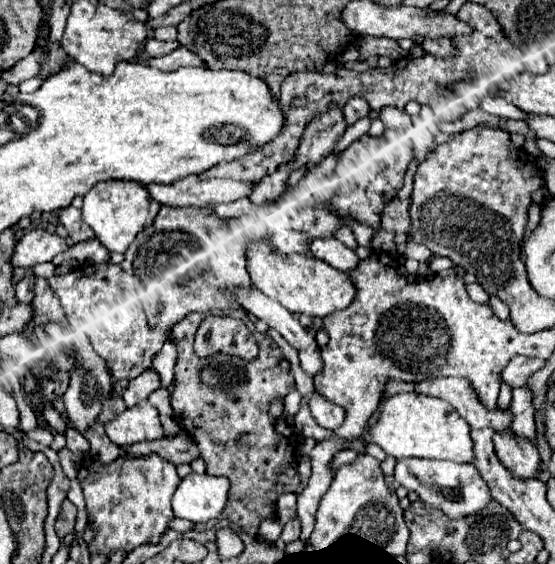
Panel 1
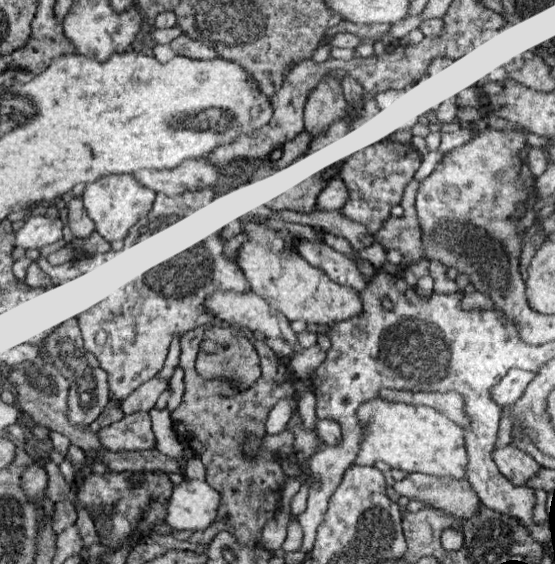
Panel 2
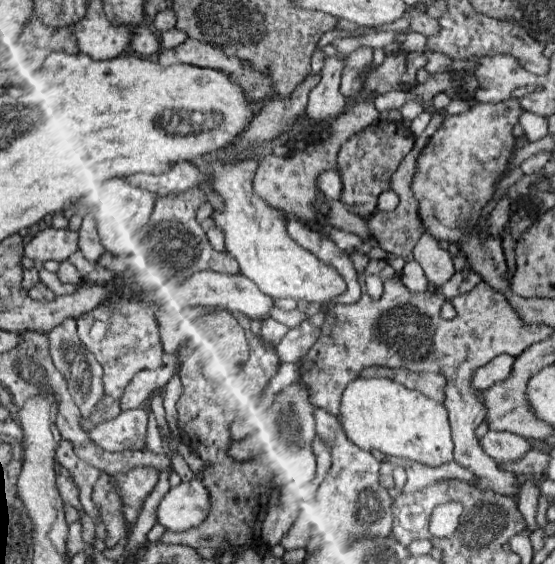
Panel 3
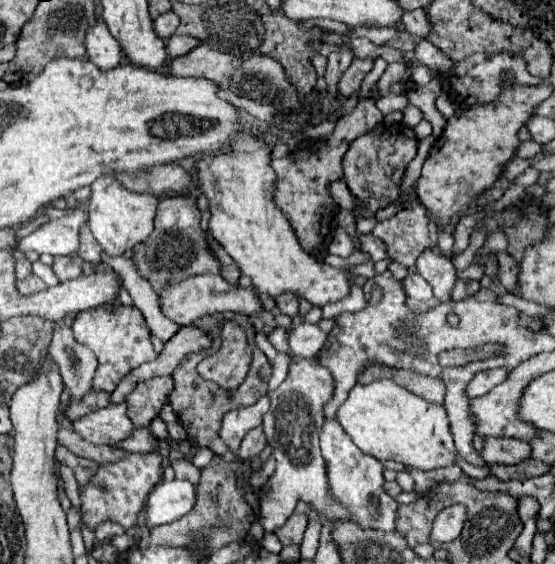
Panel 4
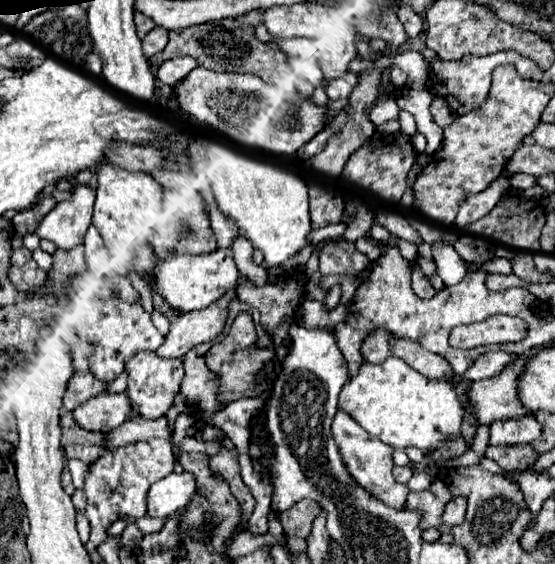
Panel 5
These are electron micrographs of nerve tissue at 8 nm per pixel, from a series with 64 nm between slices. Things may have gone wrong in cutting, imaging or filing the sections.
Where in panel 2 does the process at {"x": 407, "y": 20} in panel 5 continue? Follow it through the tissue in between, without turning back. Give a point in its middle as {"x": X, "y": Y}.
{"x": 433, "y": 28}

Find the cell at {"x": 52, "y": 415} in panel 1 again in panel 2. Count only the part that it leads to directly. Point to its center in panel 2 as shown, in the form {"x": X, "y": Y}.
{"x": 61, "y": 443}

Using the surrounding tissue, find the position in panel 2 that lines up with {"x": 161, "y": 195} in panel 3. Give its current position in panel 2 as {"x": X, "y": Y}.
{"x": 159, "y": 191}

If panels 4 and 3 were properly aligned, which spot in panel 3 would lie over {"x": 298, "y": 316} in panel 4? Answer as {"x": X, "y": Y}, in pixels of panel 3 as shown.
{"x": 294, "y": 310}

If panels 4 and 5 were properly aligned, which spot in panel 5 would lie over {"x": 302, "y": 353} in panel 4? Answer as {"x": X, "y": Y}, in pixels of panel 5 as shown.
{"x": 311, "y": 335}

